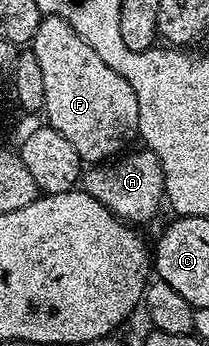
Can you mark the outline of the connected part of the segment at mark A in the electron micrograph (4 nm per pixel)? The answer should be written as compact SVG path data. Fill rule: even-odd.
M140 149L126 152L113 160L90 166L82 174L81 187L95 200L101 201L114 215L124 222L140 225L149 220L165 197L164 171L160 159L152 151Z

